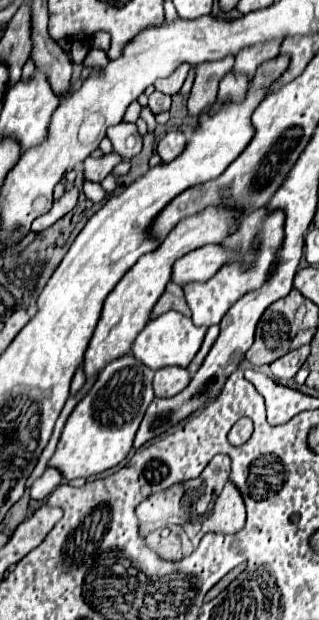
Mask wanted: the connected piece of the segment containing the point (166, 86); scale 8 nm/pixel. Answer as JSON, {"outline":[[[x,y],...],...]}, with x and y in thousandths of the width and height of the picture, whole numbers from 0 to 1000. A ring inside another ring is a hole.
{"outline":[[[574,102],[574,108],[561,108],[561,115],[549,115],[549,121],[536,121],[536,127],[486,131],[480,140],[517,153],[549,153],[549,150],[561,150],[561,144],[586,124],[586,115],[592,115],[592,108]]]}

